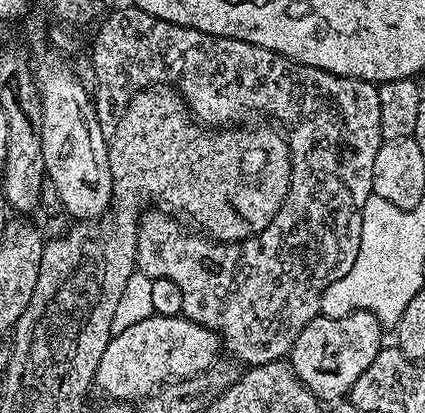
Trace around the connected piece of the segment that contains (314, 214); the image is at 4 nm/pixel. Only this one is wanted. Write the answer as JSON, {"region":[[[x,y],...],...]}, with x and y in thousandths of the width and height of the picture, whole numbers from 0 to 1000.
{"region":[[[381,51],[381,182],[400,182],[400,206],[409,206],[414,218],[433,235],[433,247],[442,252],[445,271],[473,300],[480,303],[565,303],[581,269],[614,269],[621,278],[642,278],[652,288],[652,300],[671,298],[687,320],[675,320],[678,363],[687,368],[687,436],[678,450],[678,475],[664,496],[664,506],[645,525],[645,535],[635,535],[635,545],[626,545],[626,554],[616,554],[616,564],[595,569],[591,579],[569,579],[560,588],[522,588],[501,584],[496,576],[478,574],[468,579],[461,569],[440,569],[409,533],[407,523],[386,506],[348,506],[341,508],[329,525],[329,547],[322,550],[325,584],[320,586],[320,642],[327,659],[344,661],[348,656],[367,656],[365,668],[374,676],[398,676],[409,671],[409,680],[424,661],[428,646],[419,642],[419,613],[414,608],[452,608],[452,622],[466,627],[461,637],[475,637],[475,617],[480,617],[480,637],[485,637],[485,608],[489,608],[489,646],[513,646],[513,642],[536,642],[555,637],[555,666],[527,666],[513,676],[494,676],[494,666],[485,661],[461,661],[461,676],[480,676],[480,690],[471,700],[428,700],[428,709],[438,709],[438,738],[428,738],[428,760],[435,772],[456,777],[466,787],[475,787],[485,797],[508,804],[522,823],[522,840],[529,852],[536,850],[548,872],[558,881],[581,884],[584,889],[605,889],[607,884],[626,884],[666,872],[671,862],[685,852],[687,828],[701,816],[701,806],[711,806],[711,797],[755,760],[753,722],[786,680],[795,680],[805,671],[814,671],[814,661],[824,661],[824,651],[833,642],[833,622],[842,622],[842,593],[852,584],[852,506],[861,496],[861,487],[880,470],[875,460],[875,431],[880,429],[880,380],[889,370],[894,349],[894,286],[889,283],[889,225],[885,223],[887,203],[864,201],[849,191],[826,191],[824,186],[805,186],[802,182],[781,182],[774,172],[751,172],[729,157],[711,157],[694,153],[687,143],[656,133],[649,123],[638,123],[621,114],[609,114],[595,104],[581,104],[567,94],[534,94],[532,90],[513,90],[511,85],[487,85],[473,75],[461,75],[452,65],[431,65],[428,61],[409,61],[400,51]]]}

